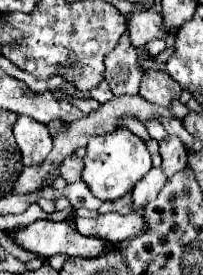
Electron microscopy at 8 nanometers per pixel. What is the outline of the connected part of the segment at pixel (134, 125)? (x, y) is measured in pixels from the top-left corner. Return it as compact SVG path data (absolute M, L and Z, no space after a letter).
M128 118L128 120L124 120L124 122L120 122L124 128L128 128L132 134L136 134L138 138L142 138L144 142L148 142L150 140L150 134L148 134L148 130L146 130L146 126L140 122L140 120L136 120L136 118Z

